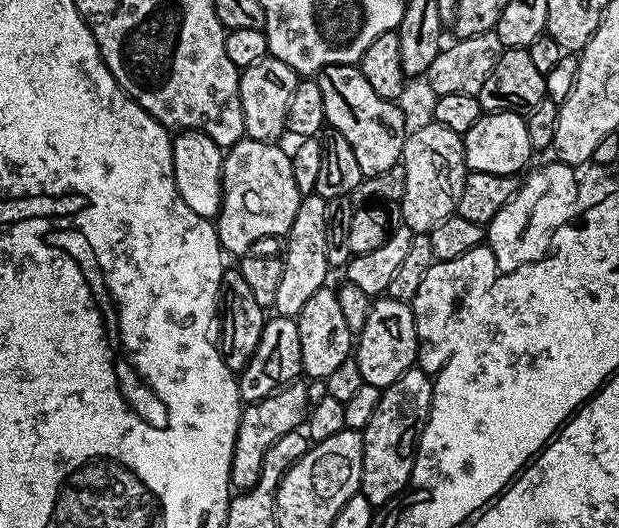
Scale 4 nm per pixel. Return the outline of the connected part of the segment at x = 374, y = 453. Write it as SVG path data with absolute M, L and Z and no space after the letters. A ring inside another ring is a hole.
M417 367L404 371L396 383L382 390L380 403L372 411L362 435L362 488L361 493L368 503L375 507L385 507L401 497L410 483L414 456L418 450L418 440L426 426L432 407L434 383L431 374Z

